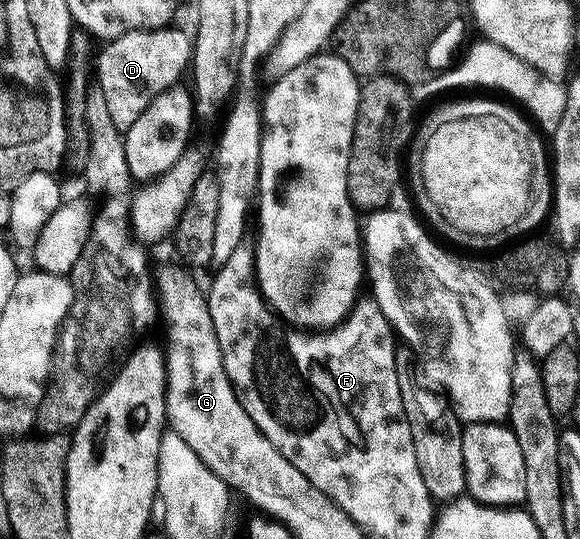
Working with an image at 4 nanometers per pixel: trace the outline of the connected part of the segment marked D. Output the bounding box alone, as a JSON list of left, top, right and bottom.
[94,26,193,130]

